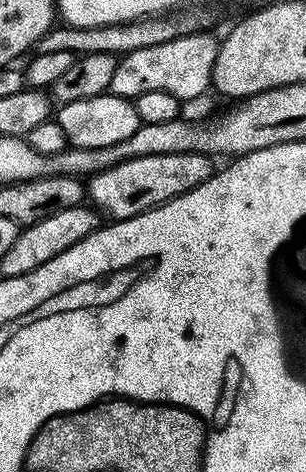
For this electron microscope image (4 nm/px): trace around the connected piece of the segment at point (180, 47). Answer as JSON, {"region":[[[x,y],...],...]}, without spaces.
{"region":[[[199,31],[172,39],[171,42],[159,43],[152,47],[141,47],[125,54],[119,60],[116,71],[112,71],[112,83],[109,92],[118,97],[131,99],[144,95],[149,90],[164,91],[179,102],[185,103],[211,88],[210,72],[216,63],[219,38],[209,31]]]}

